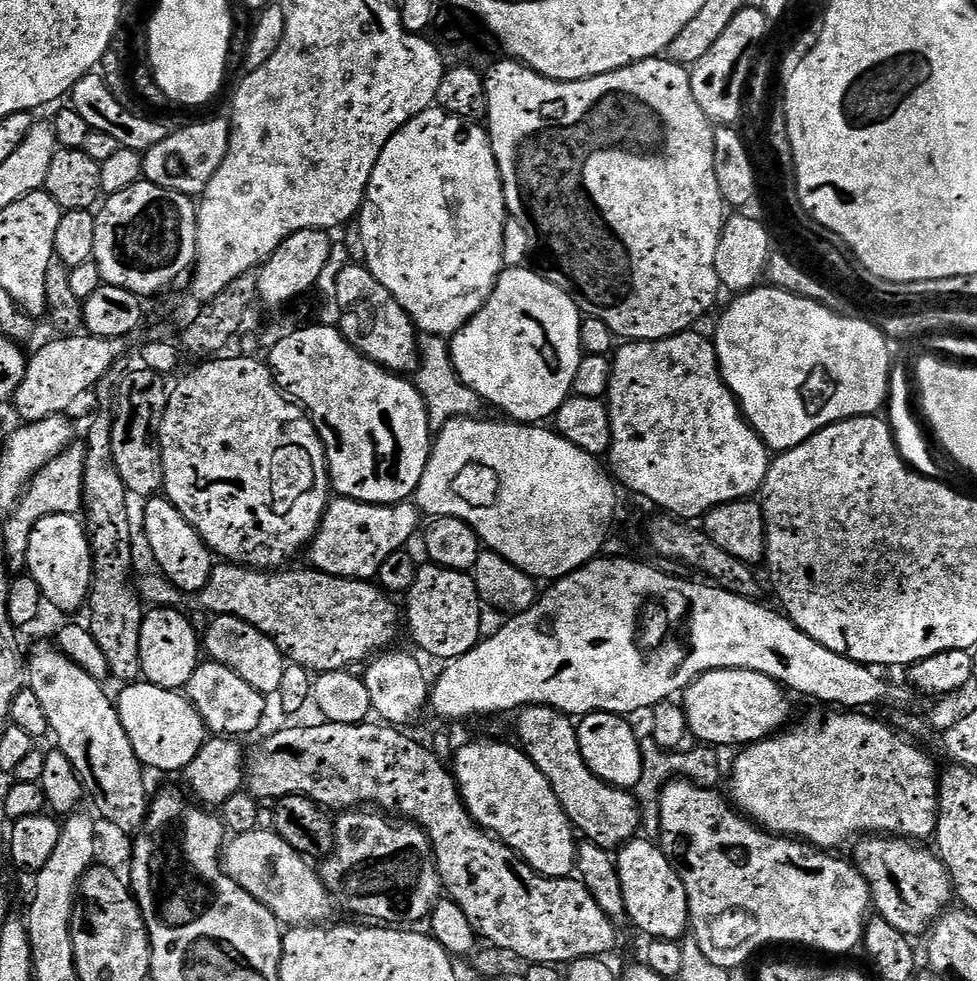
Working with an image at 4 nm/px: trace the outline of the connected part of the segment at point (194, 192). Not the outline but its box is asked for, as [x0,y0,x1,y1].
[143,119,232,196]

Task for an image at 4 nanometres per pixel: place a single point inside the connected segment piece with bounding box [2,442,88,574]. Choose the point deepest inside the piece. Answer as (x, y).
(58, 488)

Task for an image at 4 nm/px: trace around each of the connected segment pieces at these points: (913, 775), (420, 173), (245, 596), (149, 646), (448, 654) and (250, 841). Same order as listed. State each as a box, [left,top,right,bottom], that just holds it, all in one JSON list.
[[727,710,938,850],[358,106,505,338],[194,562,402,674],[140,607,202,690],[406,562,482,662],[222,830,334,926]]

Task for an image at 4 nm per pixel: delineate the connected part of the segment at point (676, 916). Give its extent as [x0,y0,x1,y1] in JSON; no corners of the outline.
[616,839,690,941]

